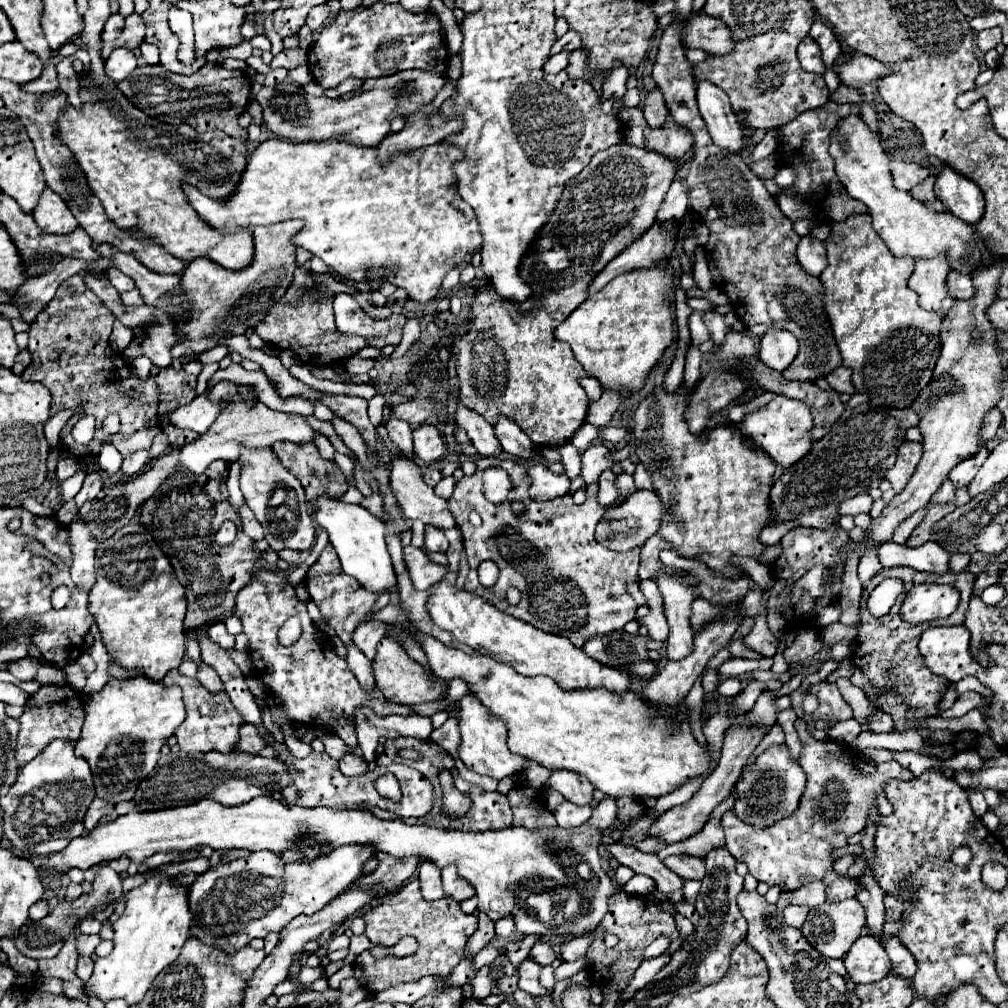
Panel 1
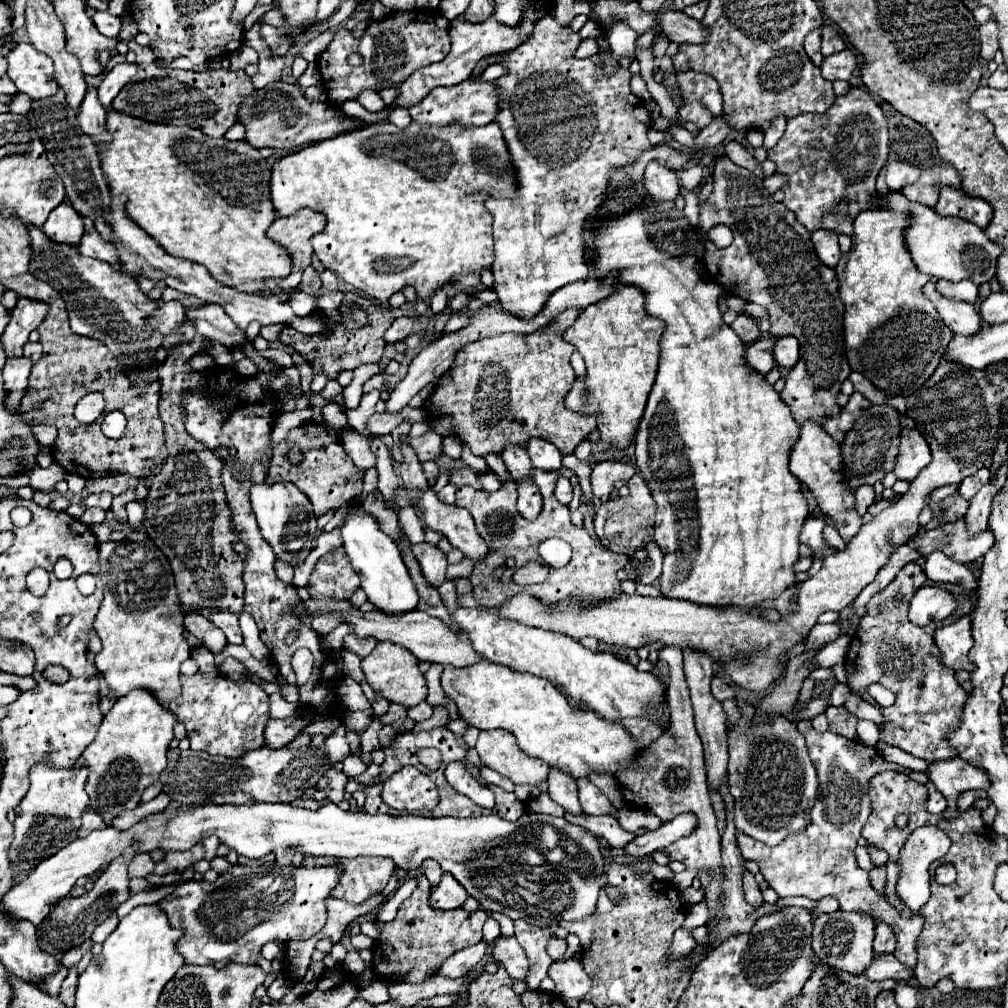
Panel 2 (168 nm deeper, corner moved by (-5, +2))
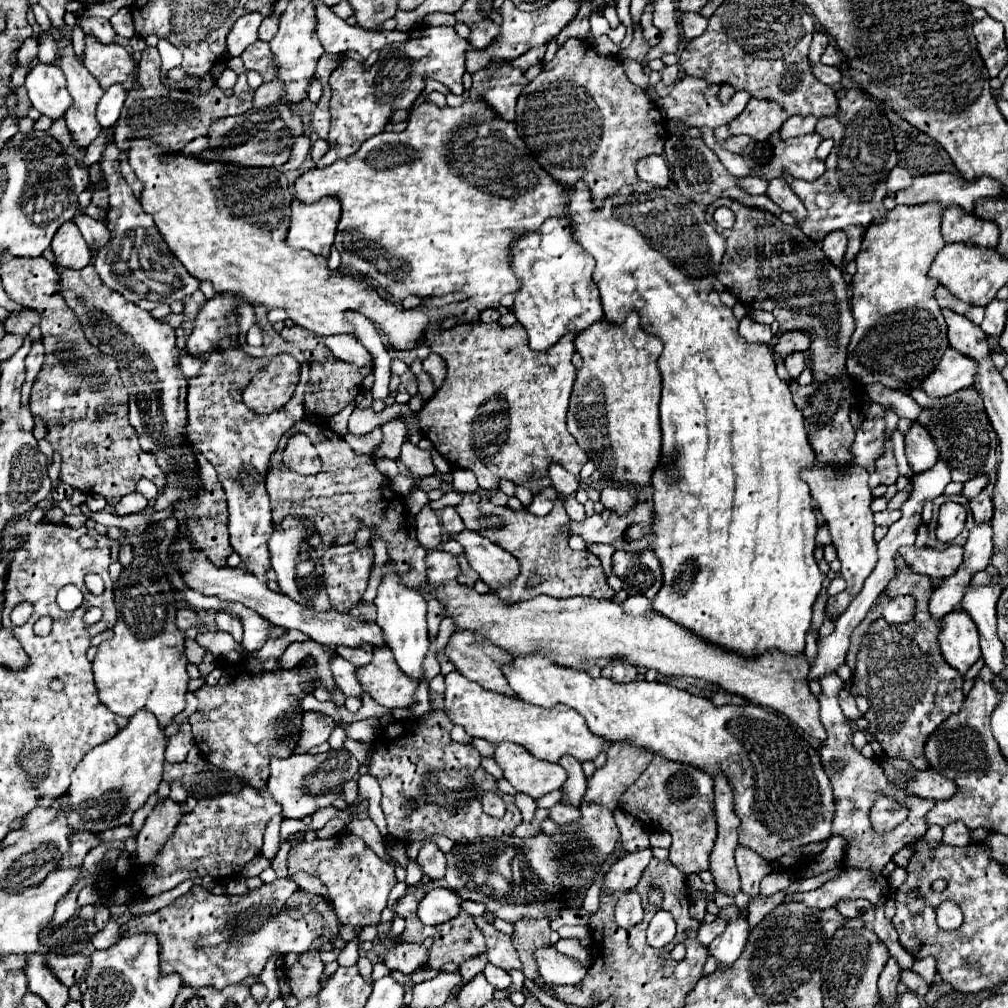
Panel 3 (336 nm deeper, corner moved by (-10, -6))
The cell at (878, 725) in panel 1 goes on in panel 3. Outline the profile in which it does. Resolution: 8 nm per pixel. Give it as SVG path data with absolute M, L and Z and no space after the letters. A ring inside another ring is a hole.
M845 689L839 691L839 703L841 703L841 709L843 709L843 713L845 713L845 717L849 721L855 721L855 719L861 717L861 713L859 713L859 709L855 705L855 697L851 693L847 693Z

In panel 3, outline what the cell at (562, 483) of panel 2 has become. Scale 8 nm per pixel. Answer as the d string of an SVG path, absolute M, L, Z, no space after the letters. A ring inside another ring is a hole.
M571 495L571 497L565 499L565 511L567 511L567 515L571 517L571 521L583 521L583 519L585 519L583 505L575 499L575 495Z

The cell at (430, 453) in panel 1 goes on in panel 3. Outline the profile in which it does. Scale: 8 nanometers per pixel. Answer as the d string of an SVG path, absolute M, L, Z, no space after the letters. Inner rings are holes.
M405 441L405 443L403 443L399 457L401 457L403 465L407 465L407 467L411 469L411 473L413 473L413 477L417 477L417 479L435 473L435 465L433 465L431 453L419 449L419 447L413 445L411 441Z

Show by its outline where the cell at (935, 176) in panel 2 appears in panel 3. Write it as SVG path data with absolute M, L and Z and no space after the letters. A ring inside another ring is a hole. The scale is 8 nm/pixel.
M935 173L913 179L913 185L893 195L901 205L923 205L935 201L941 207L963 207L973 213L973 203L979 197L1001 197L1001 185L989 177L965 181L961 175Z

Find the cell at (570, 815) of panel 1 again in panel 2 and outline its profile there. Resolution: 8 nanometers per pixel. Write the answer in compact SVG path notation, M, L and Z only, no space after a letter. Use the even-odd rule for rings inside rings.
M552 767L548 775L548 795L552 801L560 803L568 813L582 815L582 809L578 805L576 779L570 773L564 773L562 769Z

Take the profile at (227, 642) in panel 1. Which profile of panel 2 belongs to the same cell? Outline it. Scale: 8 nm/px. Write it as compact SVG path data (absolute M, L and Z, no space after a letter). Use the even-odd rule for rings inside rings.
M214 611L210 615L210 621L224 631L228 643L234 643L234 645L242 643L242 633L240 633L240 627L238 627L238 617L234 613L230 613L230 611Z

